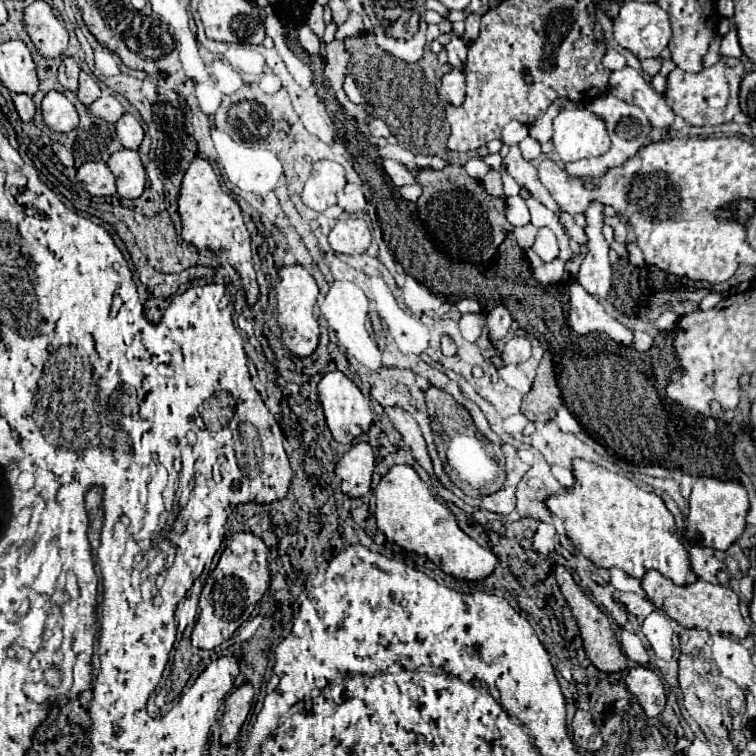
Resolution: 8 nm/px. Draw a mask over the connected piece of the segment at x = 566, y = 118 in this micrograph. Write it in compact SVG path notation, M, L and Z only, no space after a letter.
M585 108L563 110L553 120L553 130L555 152L563 162L601 156L611 146L605 120Z

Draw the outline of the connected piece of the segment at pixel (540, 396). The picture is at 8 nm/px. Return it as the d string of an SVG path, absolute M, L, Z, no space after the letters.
M545 352L545 356L541 358L541 364L539 364L533 388L523 398L521 412L529 420L549 422L549 420L555 418L555 412L561 404L563 402L561 402L561 392L559 392L557 382L555 382L553 360L551 360L551 354Z

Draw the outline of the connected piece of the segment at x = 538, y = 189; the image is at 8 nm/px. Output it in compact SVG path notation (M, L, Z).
M517 144L511 146L507 158L503 160L507 166L507 174L523 188L527 188L531 192L533 198L537 198L541 204L545 204L547 208L551 208L553 212L559 214L559 206L553 202L553 198L549 196L549 192L545 190L545 186L541 186L541 182L537 182L537 170L531 162L527 162L521 156L521 150Z

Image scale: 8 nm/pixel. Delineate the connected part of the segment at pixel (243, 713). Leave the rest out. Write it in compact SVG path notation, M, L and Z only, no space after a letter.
M243 684L235 688L227 700L225 700L225 712L223 712L223 732L220 735L220 741L223 746L232 743L235 737L238 737L239 730L251 710L255 690L251 684Z

